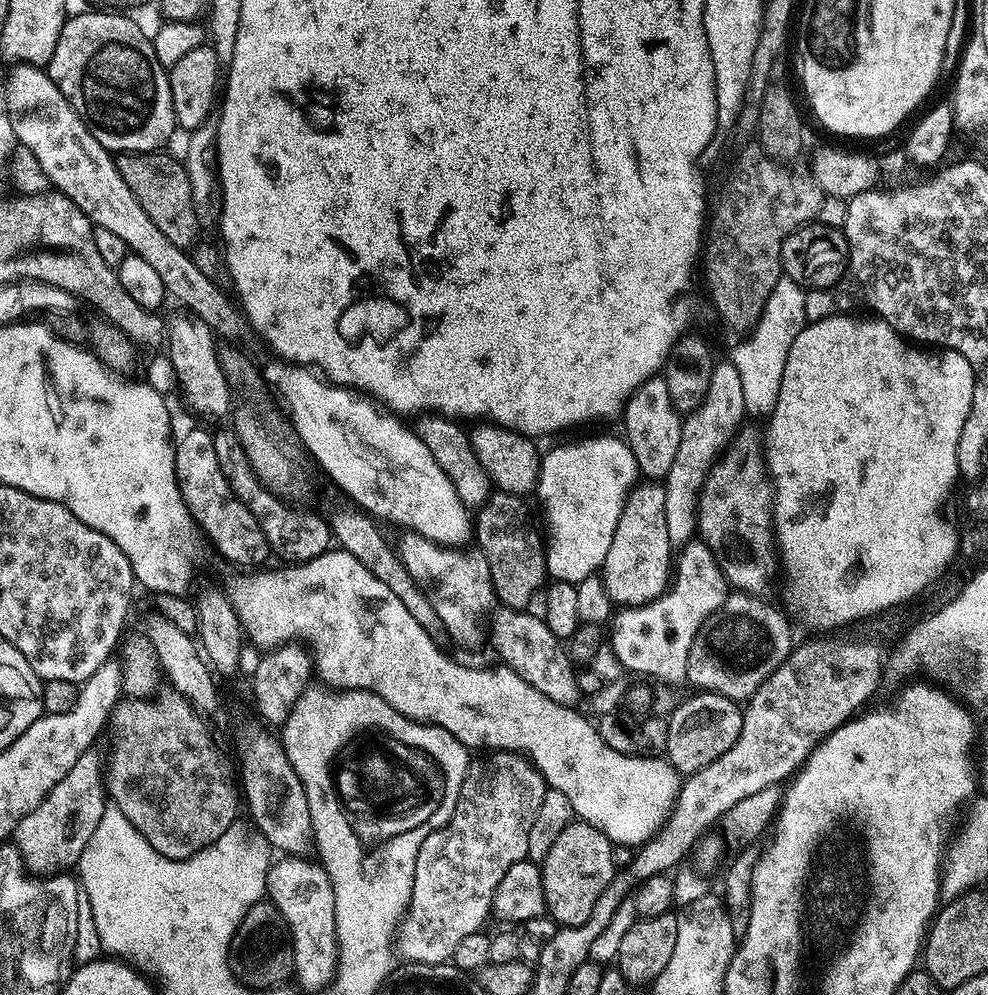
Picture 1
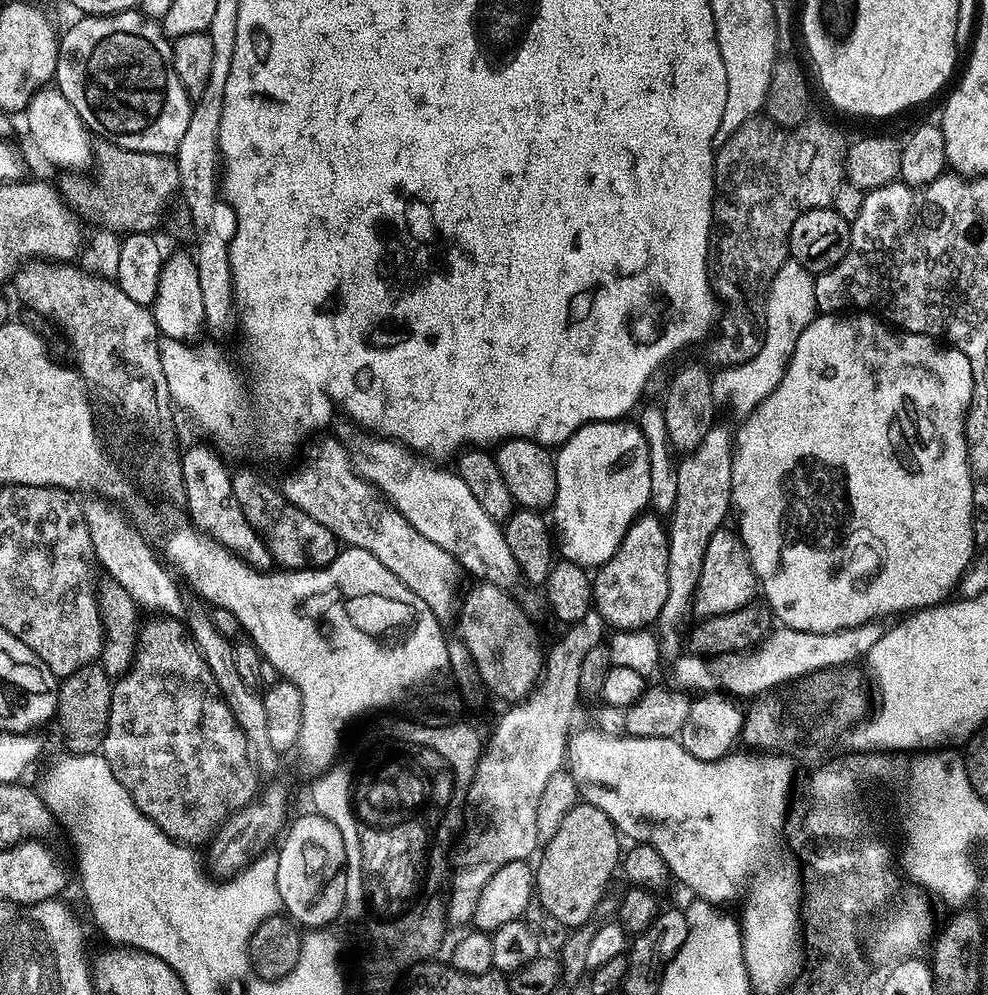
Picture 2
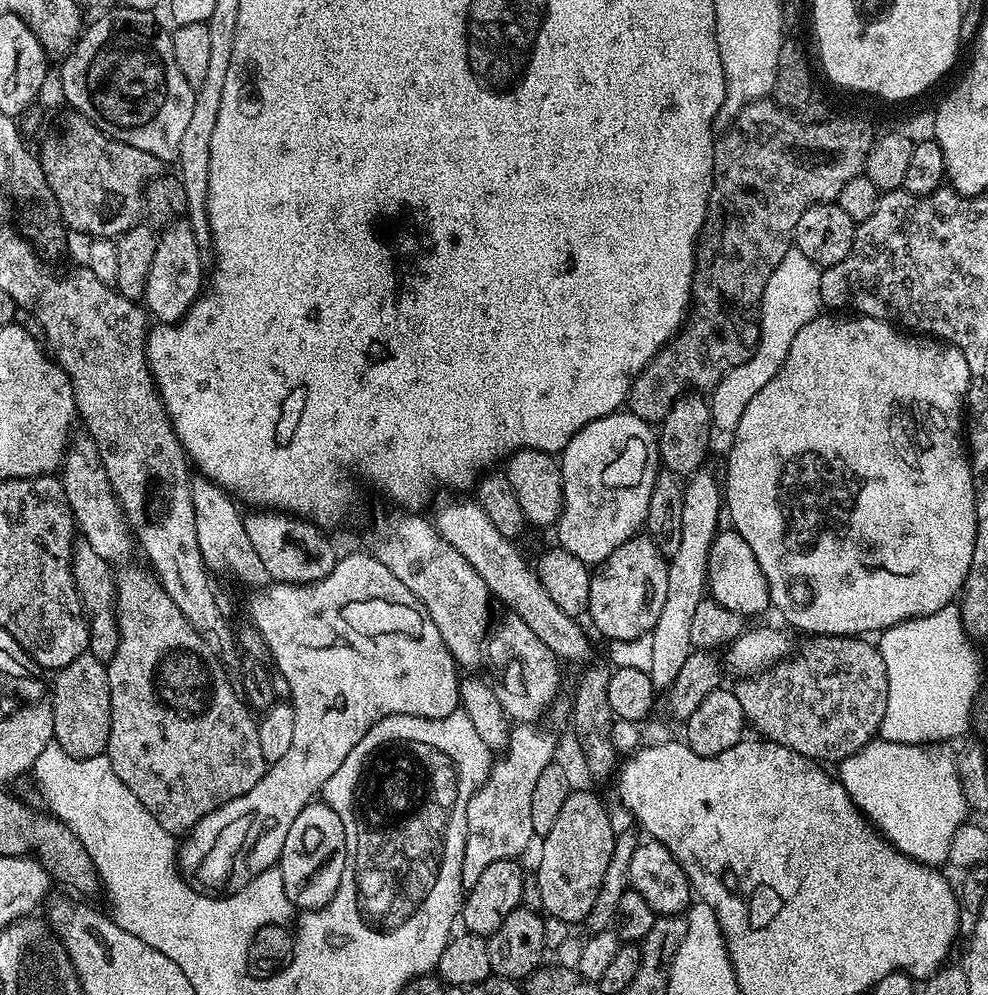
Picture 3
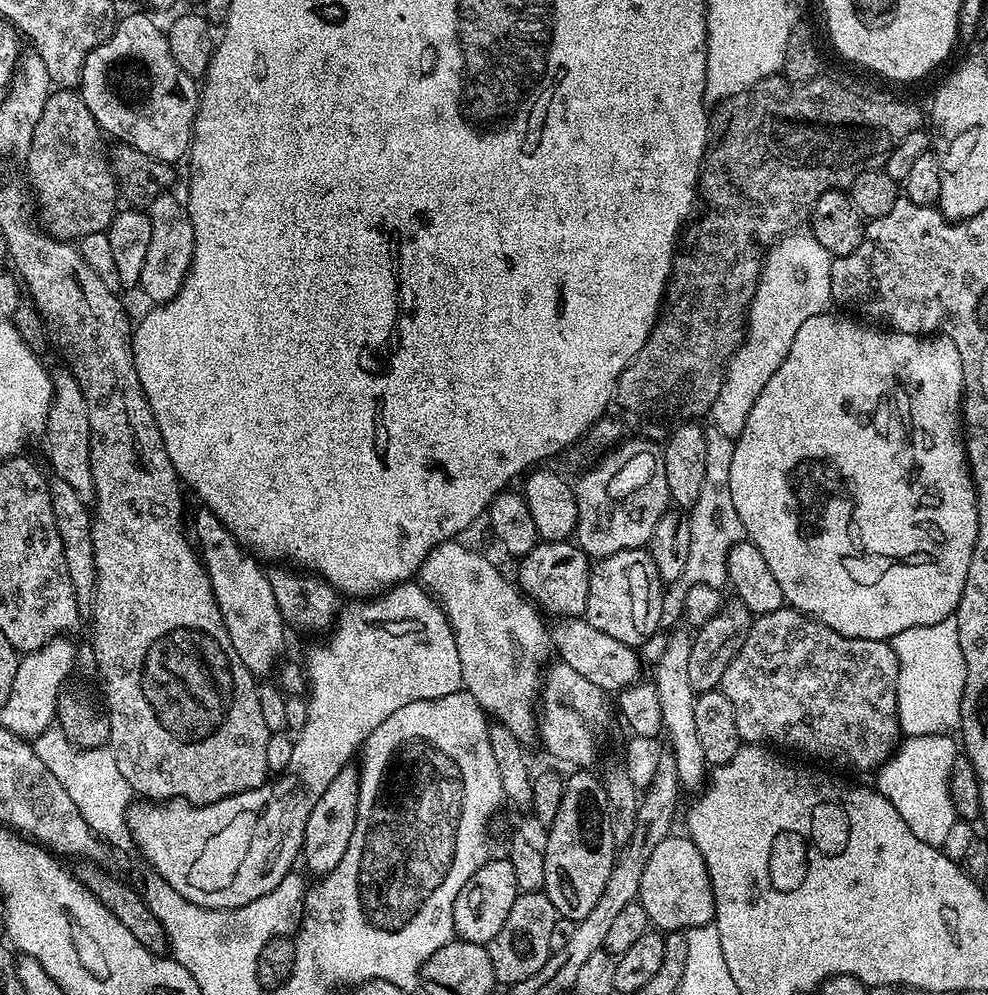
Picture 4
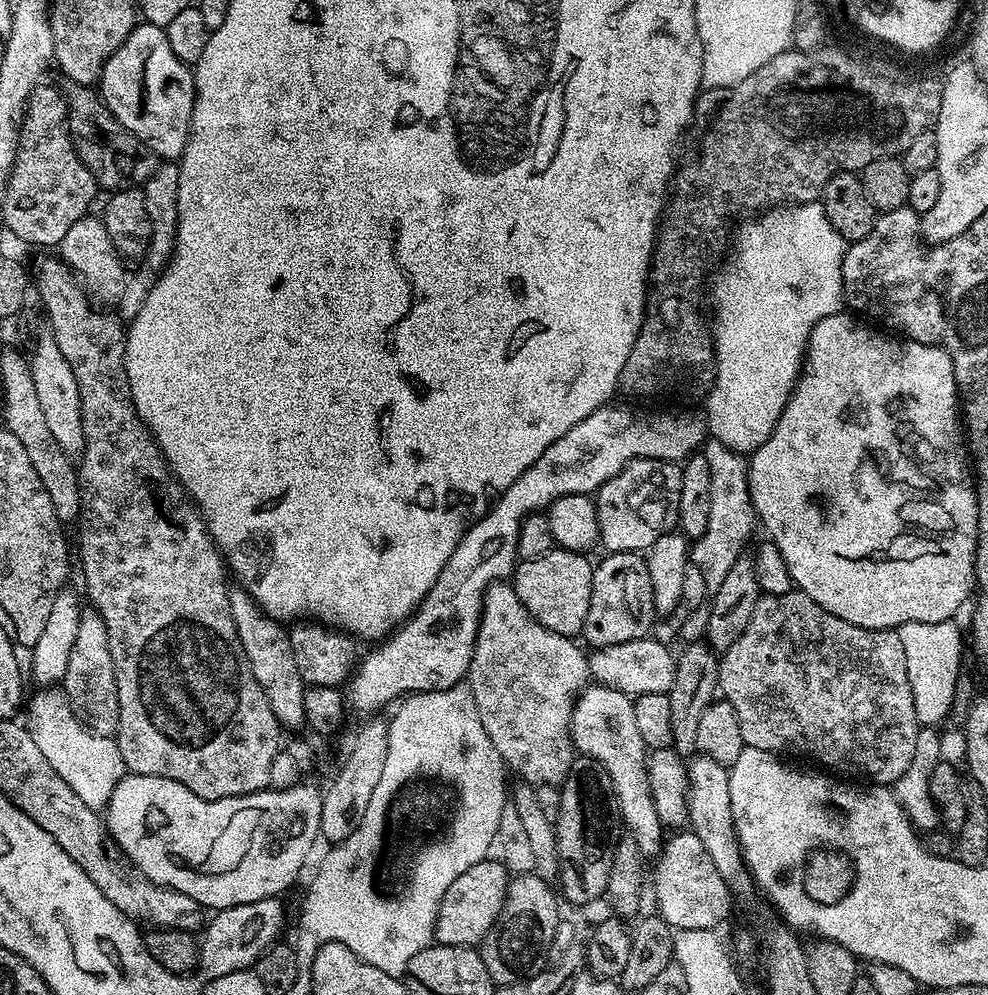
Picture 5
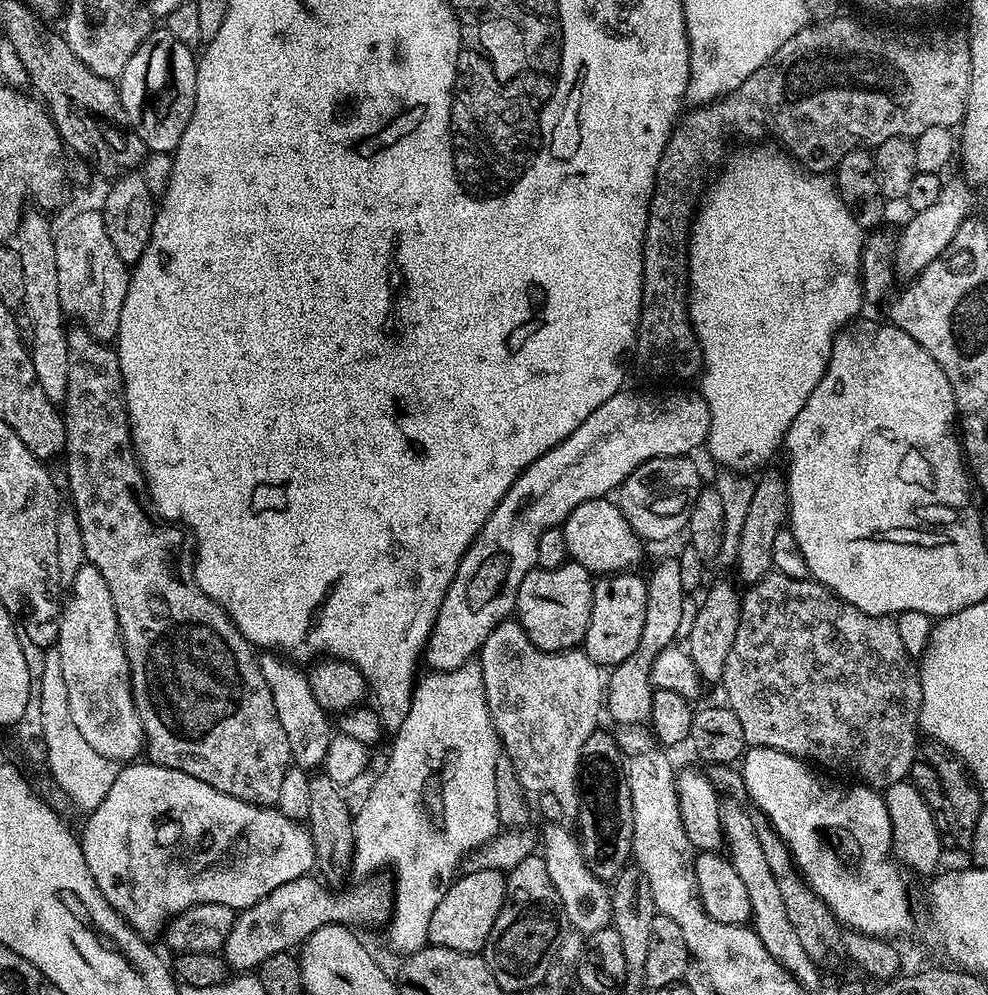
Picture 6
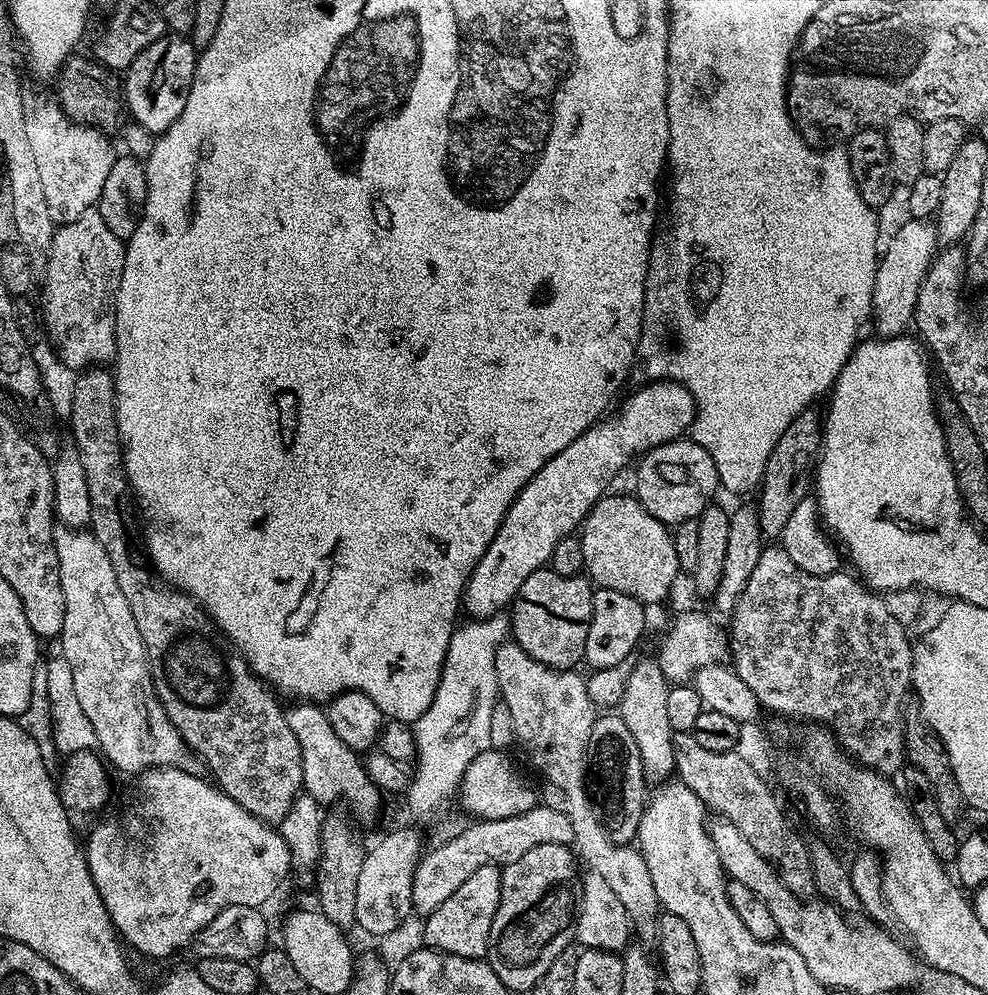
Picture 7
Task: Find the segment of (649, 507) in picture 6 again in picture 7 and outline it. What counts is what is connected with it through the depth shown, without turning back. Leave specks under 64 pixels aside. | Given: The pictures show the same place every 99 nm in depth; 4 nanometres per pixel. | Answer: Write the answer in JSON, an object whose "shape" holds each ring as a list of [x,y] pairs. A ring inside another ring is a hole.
{"shape":[[[691,438],[672,440],[645,452],[639,464],[634,495],[643,508],[658,518],[658,522],[677,526],[699,518],[707,510],[712,498],[708,496],[715,494],[718,477],[712,455],[701,444]]]}

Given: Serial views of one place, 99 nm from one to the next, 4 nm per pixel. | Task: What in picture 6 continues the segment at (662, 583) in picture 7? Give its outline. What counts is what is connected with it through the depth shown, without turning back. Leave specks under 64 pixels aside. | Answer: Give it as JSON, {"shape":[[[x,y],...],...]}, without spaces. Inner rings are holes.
{"shape":[[[601,498],[574,506],[563,522],[566,550],[575,563],[593,574],[615,574],[631,569],[640,560],[642,541],[622,514],[619,503]]]}

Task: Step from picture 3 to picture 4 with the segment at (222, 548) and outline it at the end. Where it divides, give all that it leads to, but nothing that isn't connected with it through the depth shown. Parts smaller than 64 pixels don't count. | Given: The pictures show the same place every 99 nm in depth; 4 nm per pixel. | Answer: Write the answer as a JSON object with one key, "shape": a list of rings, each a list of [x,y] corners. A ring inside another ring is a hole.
{"shape":[[[203,506],[197,507],[197,509],[194,540],[198,545],[198,555],[204,568],[208,571],[214,598],[218,602],[218,610],[222,614],[222,622],[226,626],[226,634],[230,634],[230,642],[234,642],[234,650],[238,650],[238,658],[242,658],[246,670],[250,670],[252,675],[257,678],[267,677],[264,675],[272,671],[275,673],[281,663],[280,655],[284,652],[284,631],[286,631],[284,616],[278,610],[274,590],[268,581],[268,572],[260,569],[261,561],[243,544],[237,542],[234,534],[230,534],[230,530],[226,530],[224,523],[210,509]]]}

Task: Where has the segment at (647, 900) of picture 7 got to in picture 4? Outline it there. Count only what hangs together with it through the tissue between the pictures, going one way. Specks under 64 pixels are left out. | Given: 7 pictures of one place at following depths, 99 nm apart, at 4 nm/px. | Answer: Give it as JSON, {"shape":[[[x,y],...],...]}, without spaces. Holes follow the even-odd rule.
{"shape":[[[453,538],[434,548],[422,562],[418,573],[419,583],[438,598],[440,607],[452,624],[452,633],[458,642],[458,662],[462,662],[463,691],[474,694],[485,713],[494,718],[495,723],[506,726],[514,738],[521,742],[535,741],[538,736],[537,704],[542,677],[554,652],[549,625],[544,625],[541,613],[529,603],[513,581],[512,585],[482,553],[460,542]]]}

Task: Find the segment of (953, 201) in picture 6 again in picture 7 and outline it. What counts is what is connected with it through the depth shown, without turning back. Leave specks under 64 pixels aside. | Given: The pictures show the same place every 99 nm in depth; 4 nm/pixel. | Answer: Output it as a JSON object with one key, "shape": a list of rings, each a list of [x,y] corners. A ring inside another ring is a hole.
{"shape":[[[908,218],[886,244],[878,256],[870,317],[870,324],[876,327],[875,335],[880,338],[905,335],[913,323],[920,287],[938,250],[935,223],[931,219]]]}

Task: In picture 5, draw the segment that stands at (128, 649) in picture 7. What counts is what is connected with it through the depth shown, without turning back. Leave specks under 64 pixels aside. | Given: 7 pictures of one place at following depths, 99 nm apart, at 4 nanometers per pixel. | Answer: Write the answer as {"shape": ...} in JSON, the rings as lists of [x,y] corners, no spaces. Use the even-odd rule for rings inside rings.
{"shape":[[[94,610],[81,611],[78,638],[74,638],[74,650],[70,650],[70,662],[66,662],[62,687],[68,696],[72,711],[96,735],[112,736],[115,733],[118,726],[118,694],[114,664],[110,658],[104,620]]]}

